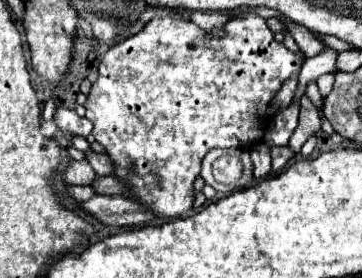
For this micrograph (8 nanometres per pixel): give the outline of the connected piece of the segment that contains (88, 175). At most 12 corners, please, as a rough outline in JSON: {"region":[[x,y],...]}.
{"region":[[70,159],[62,171],[66,185],[90,185],[96,179],[86,159]]}

